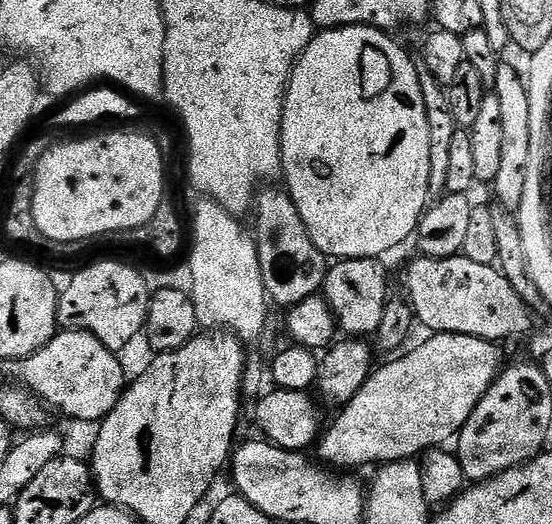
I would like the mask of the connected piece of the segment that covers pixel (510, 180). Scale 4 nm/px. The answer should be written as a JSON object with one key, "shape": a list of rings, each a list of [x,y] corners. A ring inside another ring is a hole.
{"shape":[[[506,63],[499,64],[492,92],[500,99],[501,130],[504,131],[500,172],[496,174],[492,189],[498,196],[497,204],[514,211],[524,199],[524,179],[528,179],[528,159],[532,155],[532,127],[528,124],[528,91],[523,74]]]}

